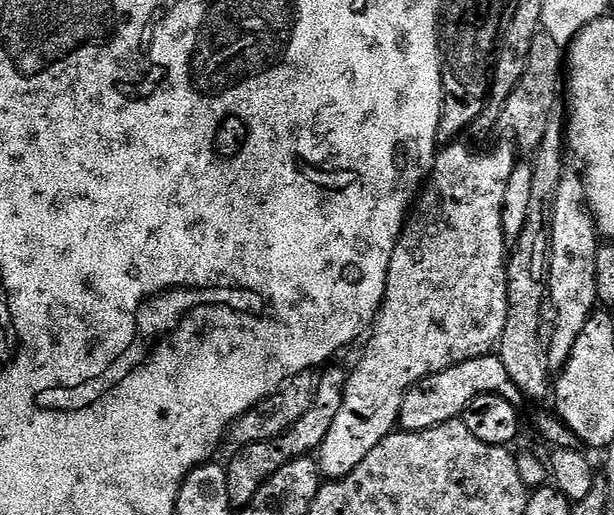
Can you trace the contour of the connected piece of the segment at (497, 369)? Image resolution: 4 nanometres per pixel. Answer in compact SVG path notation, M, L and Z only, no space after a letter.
M489 353L479 359L467 359L465 363L454 365L450 369L429 375L427 379L411 387L404 395L400 406L399 426L406 431L425 431L443 423L459 420L465 409L479 395L500 395L503 399L515 400L518 392L510 381L505 366L500 361L499 354Z

